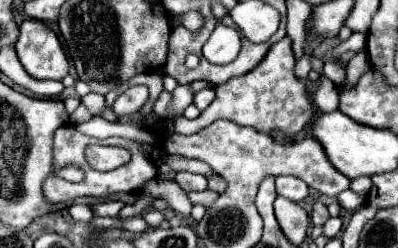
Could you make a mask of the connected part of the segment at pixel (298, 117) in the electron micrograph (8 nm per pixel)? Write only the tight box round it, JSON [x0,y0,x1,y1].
[175,37,315,139]

